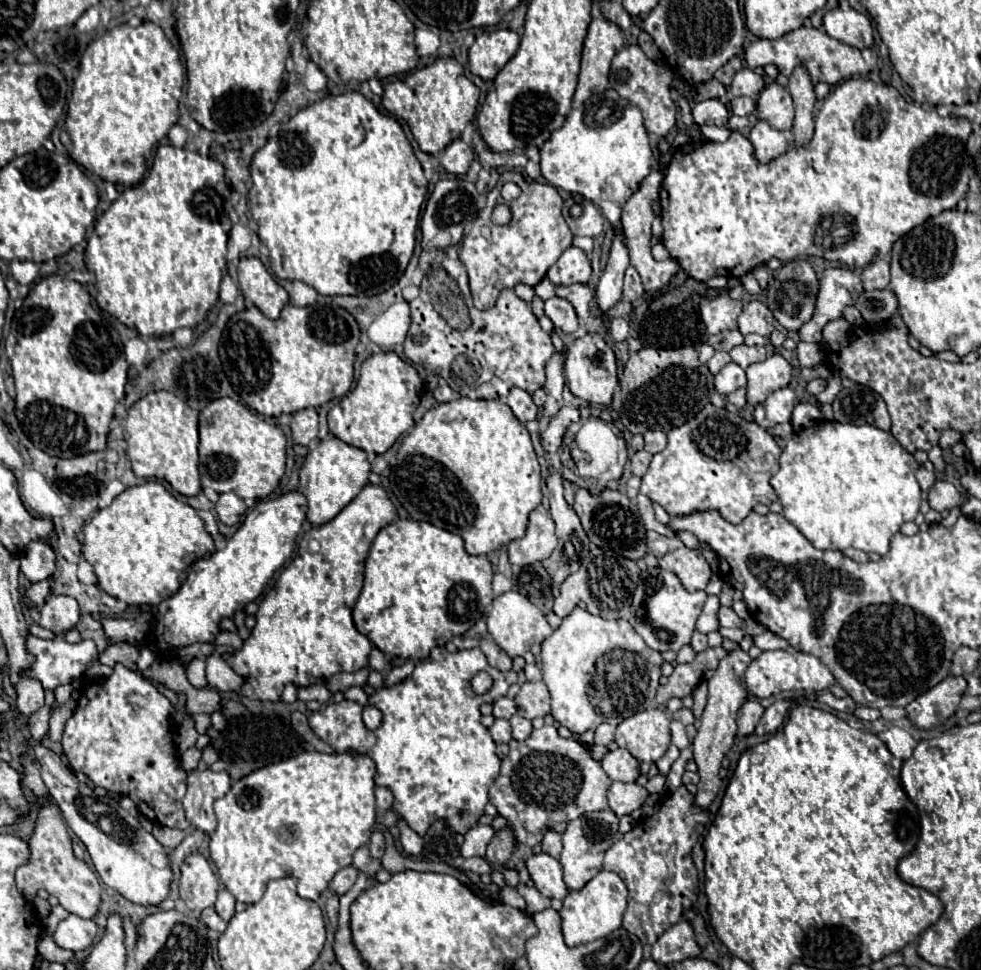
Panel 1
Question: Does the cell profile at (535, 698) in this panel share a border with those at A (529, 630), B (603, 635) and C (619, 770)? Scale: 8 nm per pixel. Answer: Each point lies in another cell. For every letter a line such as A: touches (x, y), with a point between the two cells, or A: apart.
A: apart
B: touches (549, 694)
C: apart

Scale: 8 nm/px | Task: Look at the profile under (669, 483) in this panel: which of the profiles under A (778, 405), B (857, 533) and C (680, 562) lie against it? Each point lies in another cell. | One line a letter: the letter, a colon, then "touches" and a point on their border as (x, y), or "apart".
A: touches (761, 426)
B: touches (774, 474)
C: apart

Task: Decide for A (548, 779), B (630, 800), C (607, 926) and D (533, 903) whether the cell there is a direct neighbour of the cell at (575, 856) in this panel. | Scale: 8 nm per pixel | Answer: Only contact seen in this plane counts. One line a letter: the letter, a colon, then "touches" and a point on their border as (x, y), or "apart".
A: touches (581, 815)
B: touches (613, 811)
C: touches (586, 882)
D: apart

